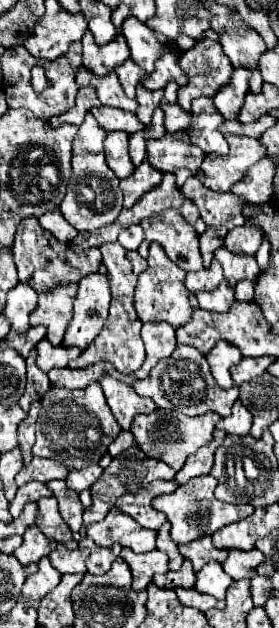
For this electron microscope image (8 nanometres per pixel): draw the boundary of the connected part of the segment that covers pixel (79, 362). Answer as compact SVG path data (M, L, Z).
M107 242L107 244L99 246L99 250L103 254L103 264L107 268L107 280L109 280L109 288L111 288L109 314L107 314L105 326L99 332L99 336L91 342L89 348L85 348L81 352L81 356L77 360L69 362L69 368L85 368L85 366L91 366L97 362L111 362L121 374L133 374L145 362L145 348L143 348L143 340L139 336L143 322L139 320L139 316L135 312L133 292L135 292L137 276L147 268L147 260L141 258L137 252L125 250L119 242Z

